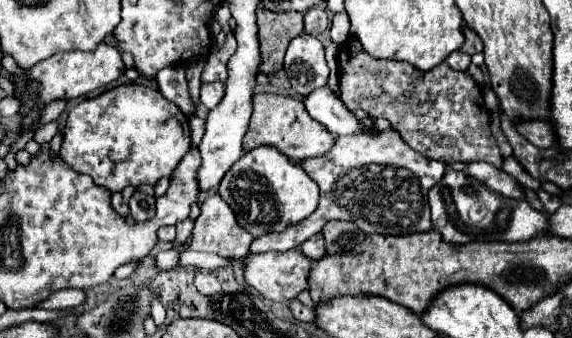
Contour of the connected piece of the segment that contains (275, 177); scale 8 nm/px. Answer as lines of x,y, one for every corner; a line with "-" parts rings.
257,146
231,166
219,184
219,196
233,208
237,222
257,238
267,232
281,232
313,214
319,202
319,186
277,148

